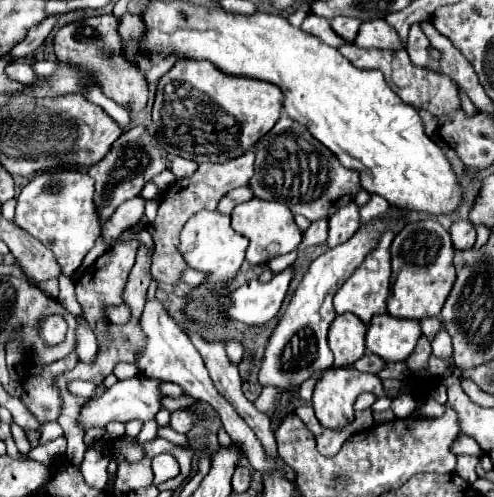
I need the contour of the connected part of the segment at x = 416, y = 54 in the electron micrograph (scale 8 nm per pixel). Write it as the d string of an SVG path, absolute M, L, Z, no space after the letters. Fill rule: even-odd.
M413 24L409 28L409 38L407 38L407 52L413 60L413 64L439 70L437 64L431 64L431 60L427 60L427 48L429 48L429 40L427 40L425 32L421 30L419 24Z

